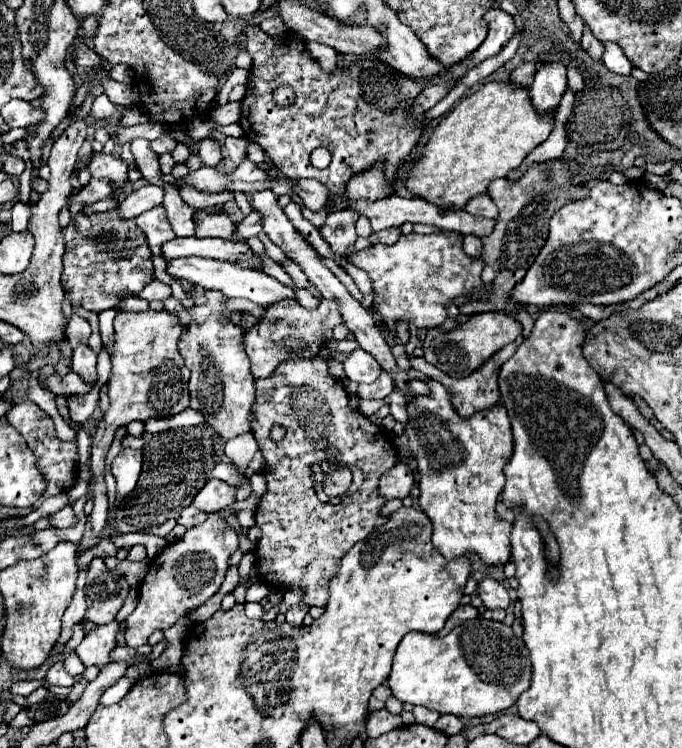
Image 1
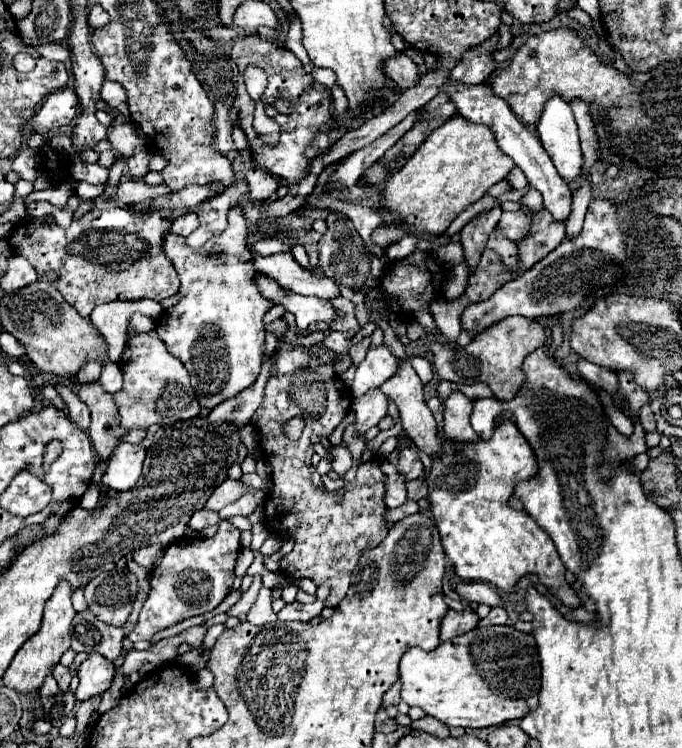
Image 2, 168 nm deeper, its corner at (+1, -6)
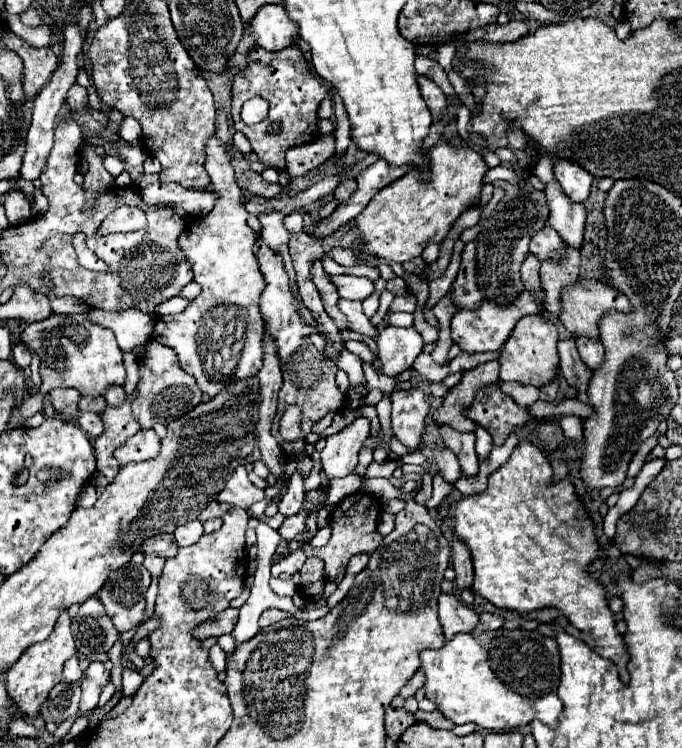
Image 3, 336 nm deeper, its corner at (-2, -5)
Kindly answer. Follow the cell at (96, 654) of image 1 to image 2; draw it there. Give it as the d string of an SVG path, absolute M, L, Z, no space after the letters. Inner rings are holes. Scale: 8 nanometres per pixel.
M90 653L88 659L78 667L80 685L76 689L76 699L86 701L104 693L114 677L114 663L98 653Z

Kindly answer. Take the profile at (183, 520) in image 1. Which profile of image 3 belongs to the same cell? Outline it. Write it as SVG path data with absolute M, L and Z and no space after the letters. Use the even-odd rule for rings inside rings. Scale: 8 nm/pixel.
M213 500L213 502L211 502L211 504L201 512L199 520L201 520L201 522L205 522L205 520L211 520L211 518L221 518L229 508L231 508L229 504L223 504L223 502Z

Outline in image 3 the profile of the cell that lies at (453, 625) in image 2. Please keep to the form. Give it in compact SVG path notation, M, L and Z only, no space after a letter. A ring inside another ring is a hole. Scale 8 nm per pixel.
M441 594L439 622L443 626L445 640L451 640L459 632L471 632L479 622L479 614L473 608L461 604L453 594Z

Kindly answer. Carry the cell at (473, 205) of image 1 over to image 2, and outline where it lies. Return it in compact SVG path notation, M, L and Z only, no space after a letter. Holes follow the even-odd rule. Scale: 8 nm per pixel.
M494 207L490 211L476 215L474 219L470 219L464 225L464 229L460 231L463 255L470 271L474 271L474 267L478 265L478 259L480 259L484 247L486 247L488 237L492 235L496 223L500 221L500 215L502 215L502 209Z

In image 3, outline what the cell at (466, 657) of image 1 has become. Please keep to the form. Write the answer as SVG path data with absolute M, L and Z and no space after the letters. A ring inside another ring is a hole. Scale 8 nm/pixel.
M513 630L513 632L489 632L489 634L457 634L441 650L421 652L421 670L425 672L427 698L437 704L437 710L455 724L473 722L491 732L507 732L541 720L547 726L555 726L563 710L563 702L557 698L557 686L561 680L561 660L557 642L543 636L539 630Z

